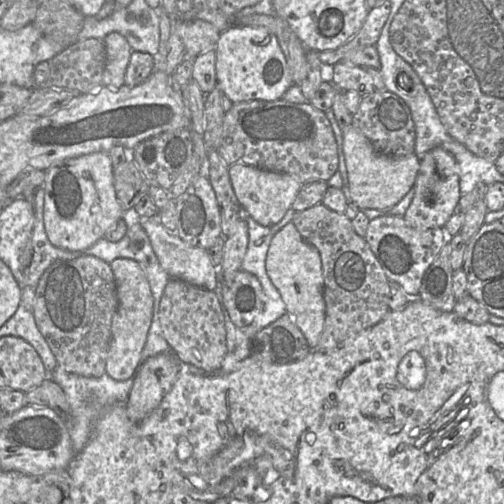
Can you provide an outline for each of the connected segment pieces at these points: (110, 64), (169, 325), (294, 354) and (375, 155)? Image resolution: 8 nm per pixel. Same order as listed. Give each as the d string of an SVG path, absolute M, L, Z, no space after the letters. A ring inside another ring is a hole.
M117 32L108 34L103 43L106 65L102 85L107 88L120 88L124 85L126 69L133 51L126 38Z
M170 278L160 300L159 321L163 337L181 363L193 365L207 373L213 373L220 368L227 354L226 329L224 316L214 291Z
M286 313L252 337L249 357L274 365L285 365L301 360L310 351L303 333Z
M353 125L343 131L343 153L348 173L349 202L359 209L390 209L414 187L420 160L415 153L394 158L378 153L371 142Z

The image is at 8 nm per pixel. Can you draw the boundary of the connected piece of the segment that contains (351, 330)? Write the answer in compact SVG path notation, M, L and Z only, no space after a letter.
M320 203L306 210L297 211L291 223L295 225L302 238L318 250L321 257L326 316L323 331L317 346L313 350L328 352L341 347L347 341L378 324L386 317L390 311L388 305L389 279L365 238L355 232L352 221L344 213L337 213Z

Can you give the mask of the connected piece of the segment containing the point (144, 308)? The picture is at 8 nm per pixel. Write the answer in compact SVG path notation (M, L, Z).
M118 258L110 263L117 288L118 308L111 324L111 341L105 372L117 381L129 379L136 371L152 321L153 296L147 277L138 262Z

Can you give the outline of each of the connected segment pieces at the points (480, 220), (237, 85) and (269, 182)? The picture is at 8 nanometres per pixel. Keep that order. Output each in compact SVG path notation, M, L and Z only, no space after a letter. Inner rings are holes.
M479 182L468 194L461 196L458 203L458 210L465 213L465 221L459 232L463 239L469 241L485 224L485 215L488 208L485 202L485 195L488 185Z
M230 26L220 34L215 54L216 87L234 104L252 100L280 100L294 85L278 38L266 27Z
M238 163L229 166L229 176L243 211L262 226L273 226L284 217L302 185L290 174Z

